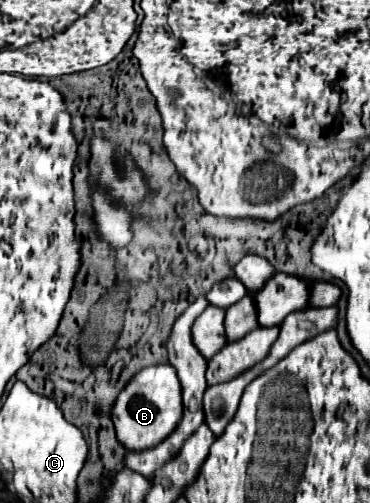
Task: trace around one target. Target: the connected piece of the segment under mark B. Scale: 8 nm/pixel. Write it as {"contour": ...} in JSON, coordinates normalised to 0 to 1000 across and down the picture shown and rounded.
{"contour":[[[443,724],[368,740],[308,795],[297,831],[314,851],[314,871],[335,891],[395,895],[416,891],[416,883],[432,883],[470,855],[470,843],[481,843],[492,831],[492,787],[470,732]]]}

